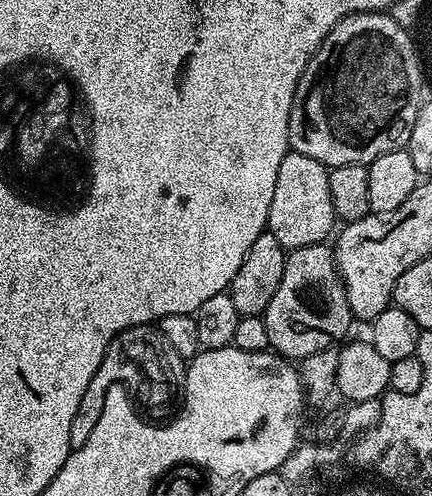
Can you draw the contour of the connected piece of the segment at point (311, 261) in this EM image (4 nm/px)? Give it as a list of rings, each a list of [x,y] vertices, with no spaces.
[[[320,242],[287,254],[284,277],[280,277],[280,285],[272,301],[268,301],[264,318],[271,348],[291,361],[301,361],[312,357],[312,353],[329,351],[351,334],[350,306],[342,278],[338,276],[333,246]]]

